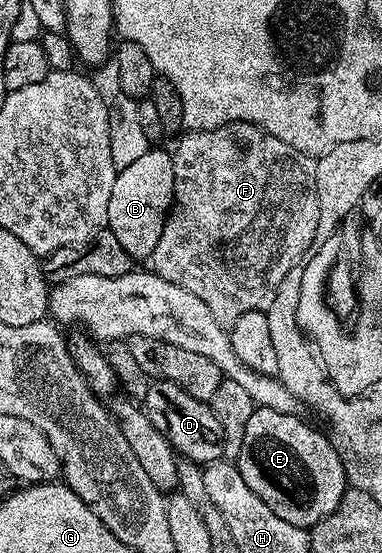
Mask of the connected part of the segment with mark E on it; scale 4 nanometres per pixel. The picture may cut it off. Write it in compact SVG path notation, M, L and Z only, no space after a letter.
M254 406L251 418L247 420L247 429L243 429L243 445L235 456L243 481L251 485L251 493L262 499L267 509L275 513L275 517L283 517L283 521L296 527L312 529L319 521L323 521L323 517L335 513L347 490L346 460L335 446L334 440L322 431L312 427L301 415L279 413L276 409Z

